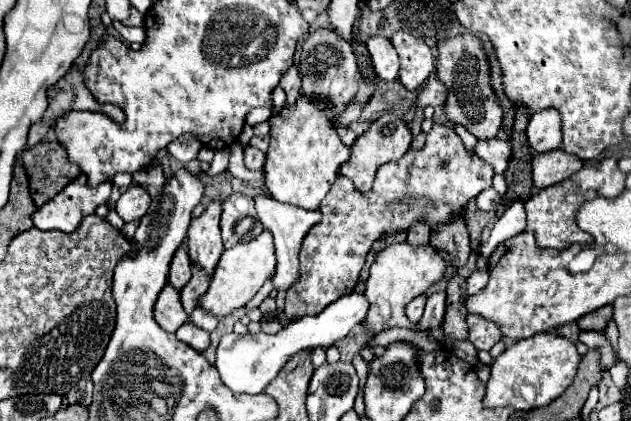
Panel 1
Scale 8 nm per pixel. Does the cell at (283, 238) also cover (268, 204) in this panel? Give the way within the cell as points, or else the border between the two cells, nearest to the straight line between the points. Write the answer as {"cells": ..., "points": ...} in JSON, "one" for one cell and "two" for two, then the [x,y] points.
{"cells":"one","points":[[282,220]]}

